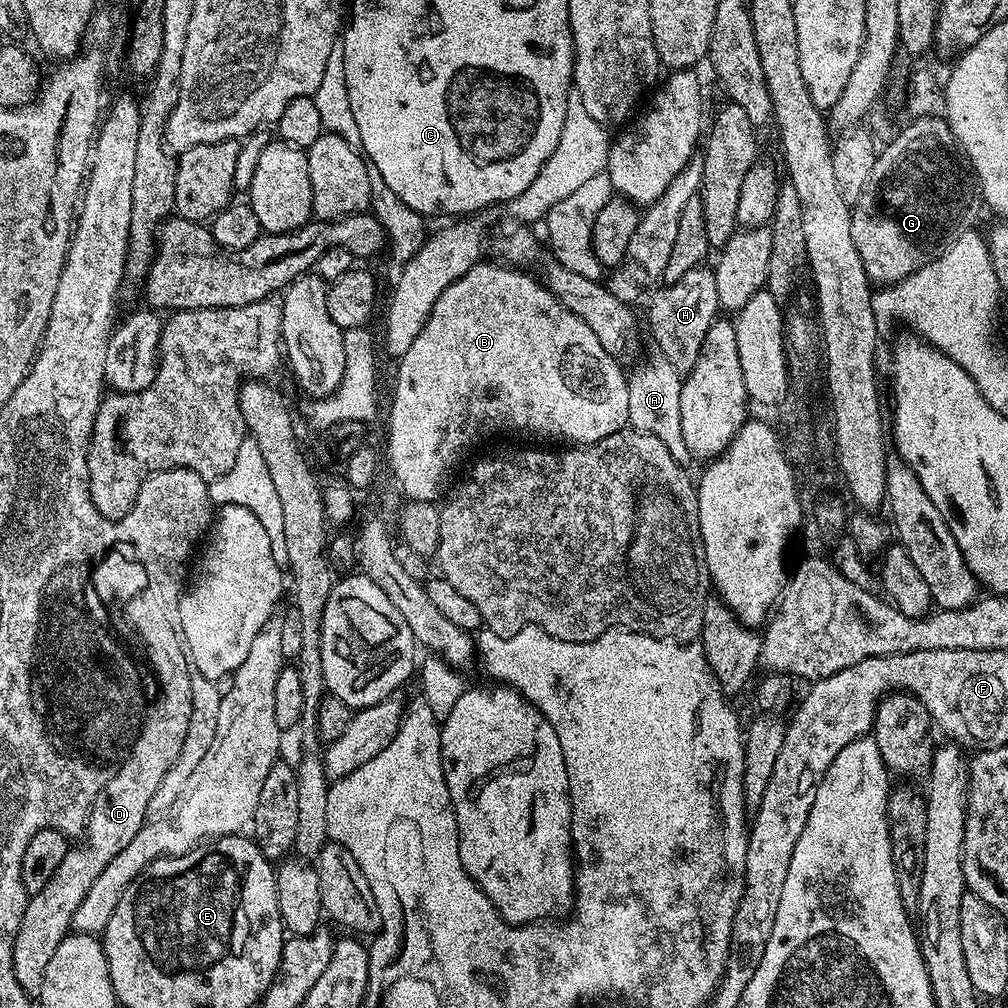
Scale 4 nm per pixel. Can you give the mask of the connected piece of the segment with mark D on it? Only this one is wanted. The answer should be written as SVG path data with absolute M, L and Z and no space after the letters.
M139 598L136 605L132 608L132 620L136 620L136 624L140 624L140 632L144 632L144 640L148 640L148 648L152 648L152 658L156 661L156 668L159 668L161 680L164 680L164 700L159 702L159 707L151 712L151 719L148 719L147 727L144 728L144 736L141 736L140 742L133 753L132 759L128 760L128 768L124 768L124 772L120 772L120 776L116 776L116 780L106 782L106 786L100 789L96 800L92 803L92 810L88 814L88 822L86 827L86 837L88 841L85 844L69 847L66 858L62 858L62 862L58 865L58 870L54 870L54 875L50 877L50 882L46 882L46 886L38 892L33 892L27 899L24 913L22 914L22 922L18 922L18 934L14 938L14 978L18 978L18 986L22 986L22 990L29 994L38 994L42 990L42 978L46 978L46 966L50 962L50 958L54 958L54 950L58 950L58 946L64 941L64 937L69 935L72 928L72 919L74 918L74 910L78 910L79 903L82 898L86 898L90 886L94 886L94 878L98 878L98 874L102 874L102 870L106 870L106 866L110 862L110 858L114 858L118 854L122 854L122 850L126 850L126 846L130 846L130 842L134 838L134 834L138 834L138 830L142 830L142 826L149 819L148 812L144 809L144 804L148 804L148 796L152 796L152 788L156 788L156 784L162 784L162 780L166 778L166 772L174 766L174 762L178 758L182 746L186 744L186 726L190 722L190 678L188 668L184 668L184 652L180 652L180 639L184 637L182 631L176 632L176 619L179 615L175 613L175 607L168 602L146 602Z

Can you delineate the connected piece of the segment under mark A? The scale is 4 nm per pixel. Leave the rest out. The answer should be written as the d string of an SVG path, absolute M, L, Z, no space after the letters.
M654 354L648 364L642 365L635 374L629 375L628 424L642 433L654 434L664 442L675 461L687 465L691 461L682 437L681 386L682 374L674 370L665 356Z

